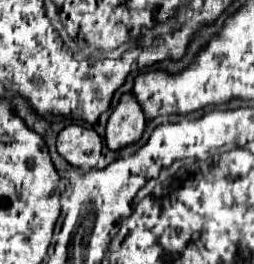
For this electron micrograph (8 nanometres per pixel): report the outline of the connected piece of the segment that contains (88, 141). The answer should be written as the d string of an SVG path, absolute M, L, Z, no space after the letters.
M79 124L65 126L57 136L57 152L79 168L95 168L101 148L101 136L93 128L83 128Z

